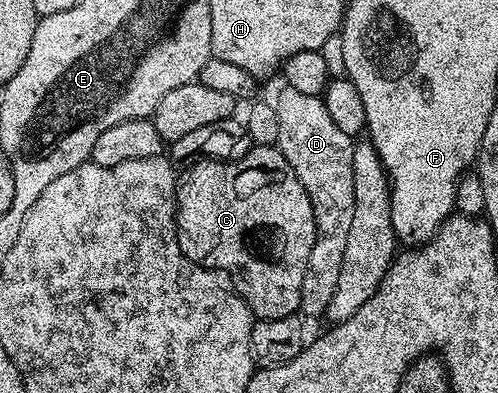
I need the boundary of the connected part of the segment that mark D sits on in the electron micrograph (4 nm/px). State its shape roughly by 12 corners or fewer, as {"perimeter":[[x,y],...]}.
{"perimeter":[[283,87],[279,152],[313,203],[302,316],[337,291],[353,151],[322,97]]}

